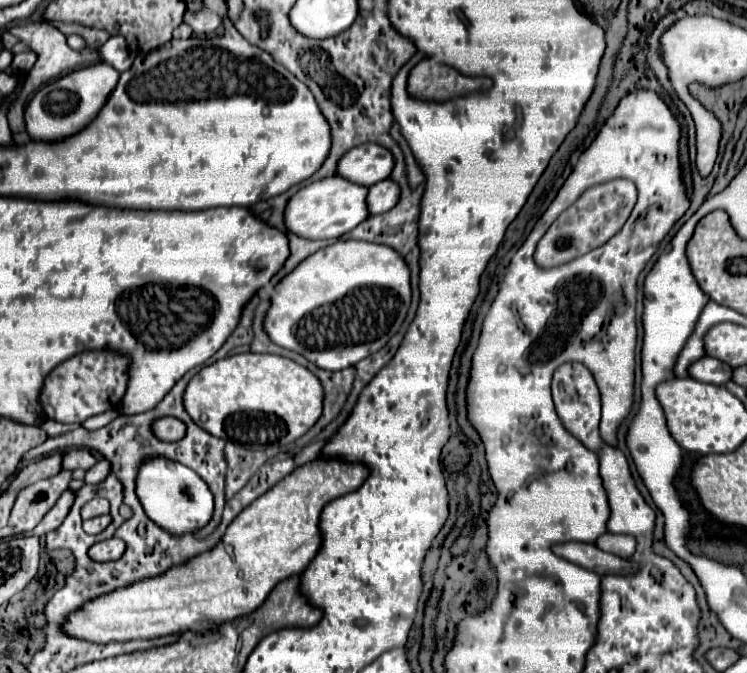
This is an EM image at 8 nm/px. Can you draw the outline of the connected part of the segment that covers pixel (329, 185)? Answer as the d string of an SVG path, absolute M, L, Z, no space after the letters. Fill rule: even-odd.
M331 176L331 178L311 182L309 186L301 188L297 194L289 198L283 212L285 226L291 234L297 234L309 240L339 238L351 232L357 224L361 224L369 216L367 204L365 204L365 192L367 188L361 188L359 184L343 180L341 176Z

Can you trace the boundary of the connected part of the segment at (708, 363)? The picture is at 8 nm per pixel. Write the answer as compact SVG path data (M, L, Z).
M703 356L703 358L699 358L697 362L691 364L689 376L693 376L699 382L725 384L727 380L731 380L731 368L727 364L723 364L721 360L717 360L717 358Z

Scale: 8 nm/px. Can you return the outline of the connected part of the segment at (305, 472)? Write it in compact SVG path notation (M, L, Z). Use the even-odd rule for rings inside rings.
M321 458L293 470L269 492L265 492L251 506L247 506L229 524L225 536L217 542L215 548L203 552L201 556L195 556L193 560L187 560L185 564L179 564L177 568L169 568L169 572L163 572L161 576L137 580L129 586L87 600L79 610L71 612L65 618L61 626L63 632L67 636L89 640L95 644L109 644L109 642L161 638L169 634L183 634L187 630L203 634L209 630L217 630L221 622L247 616L249 612L253 612L263 604L263 600L269 596L269 592L275 588L277 582L301 574L309 566L309 562L315 558L321 546L319 514L323 506L339 496L357 490L365 482L365 478L367 478L367 468L363 464L345 464L345 462L321 460Z

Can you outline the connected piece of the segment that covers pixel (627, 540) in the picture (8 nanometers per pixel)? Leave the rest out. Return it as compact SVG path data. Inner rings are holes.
M601 534L601 538L595 540L595 546L609 552L609 554L615 554L619 558L629 558L633 552L635 552L635 538L633 536L625 536L625 534Z

